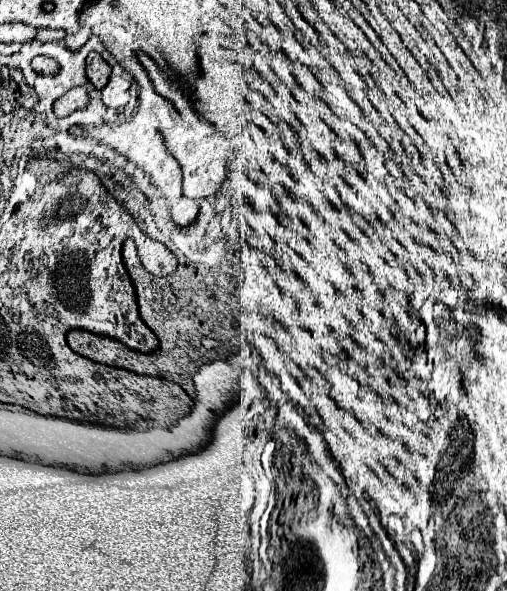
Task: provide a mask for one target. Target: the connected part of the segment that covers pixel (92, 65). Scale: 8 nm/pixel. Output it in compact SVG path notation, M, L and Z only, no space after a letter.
M90 52L86 58L86 74L88 80L94 84L94 88L102 90L108 84L112 68L104 62L104 58L98 52Z

